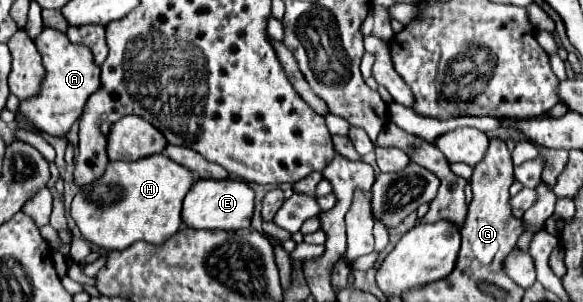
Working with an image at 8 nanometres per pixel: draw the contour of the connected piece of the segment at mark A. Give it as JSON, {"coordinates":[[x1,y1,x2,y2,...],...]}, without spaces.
{"coordinates":[[44,27,36,37,36,49,42,55,46,75,42,77,40,91,34,97,20,99,18,115,34,123,36,129,50,135,66,135,74,121,78,121,86,99,100,89,100,67,94,65,94,55,86,45,74,45,62,31]]}

